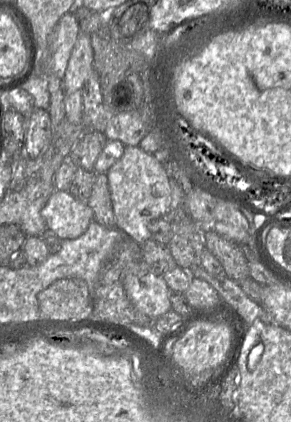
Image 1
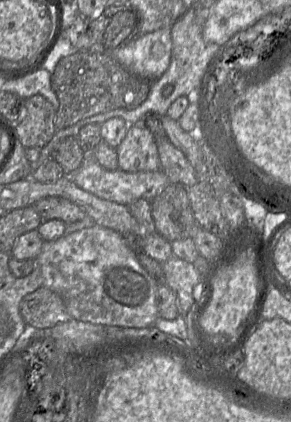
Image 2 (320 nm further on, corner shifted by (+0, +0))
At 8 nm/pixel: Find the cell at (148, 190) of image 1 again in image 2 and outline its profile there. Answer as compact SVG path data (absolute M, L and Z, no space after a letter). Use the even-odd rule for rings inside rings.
M144 123L129 124L129 130L123 141L116 148L118 168L125 172L161 170L157 140Z

